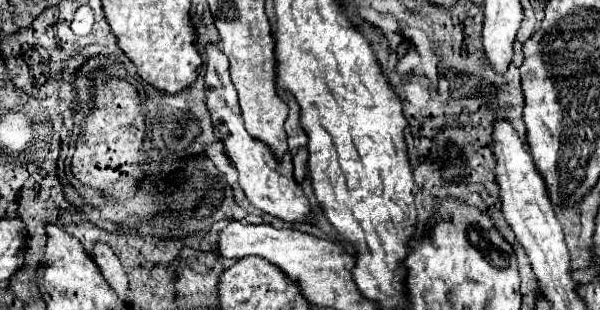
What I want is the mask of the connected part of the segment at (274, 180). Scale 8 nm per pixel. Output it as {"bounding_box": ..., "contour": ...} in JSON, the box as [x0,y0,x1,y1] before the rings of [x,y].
{"bounding_box":[206,44,312,222],"contour":[[[206,44],[206,104],[212,116],[212,124],[216,128],[218,138],[222,140],[228,158],[236,166],[240,174],[240,186],[246,192],[252,206],[258,210],[280,218],[284,222],[312,222],[310,218],[310,202],[304,196],[300,184],[294,180],[294,168],[292,168],[292,156],[284,156],[282,162],[274,160],[274,154],[266,144],[252,140],[242,124],[242,112],[238,108],[236,88],[228,74],[228,60],[224,52],[218,48],[218,44]]]}

